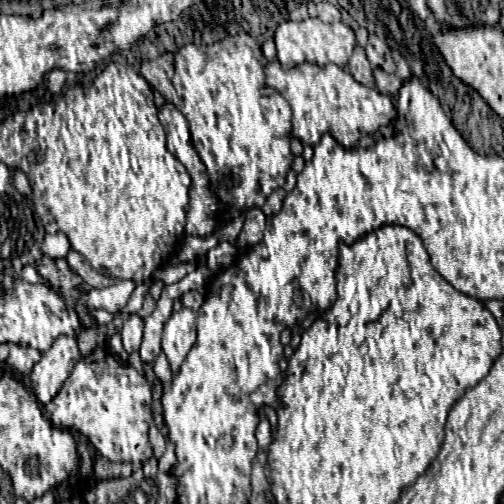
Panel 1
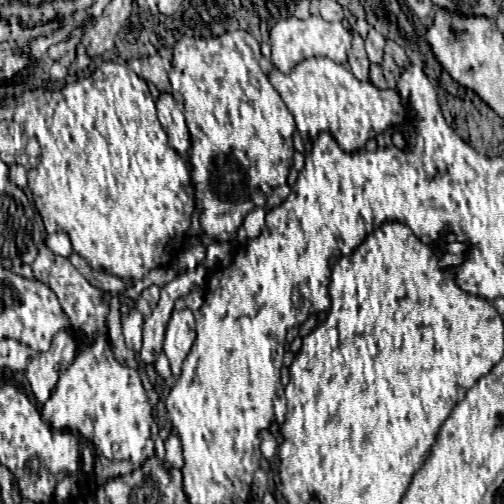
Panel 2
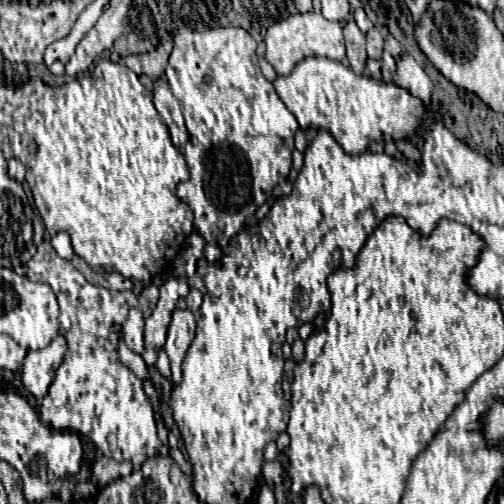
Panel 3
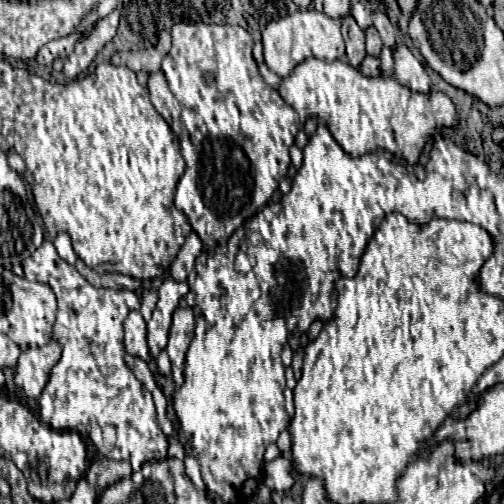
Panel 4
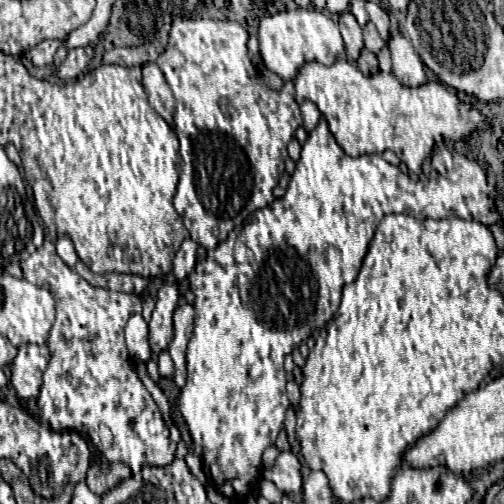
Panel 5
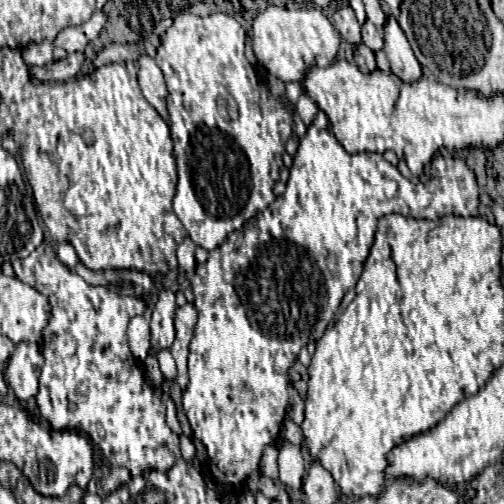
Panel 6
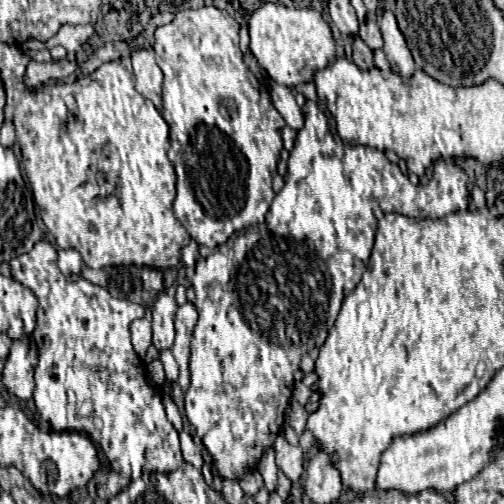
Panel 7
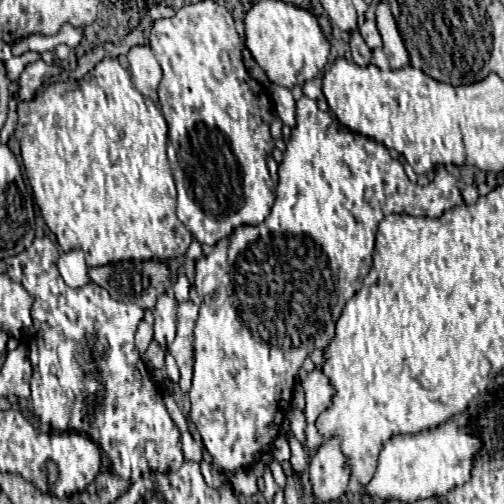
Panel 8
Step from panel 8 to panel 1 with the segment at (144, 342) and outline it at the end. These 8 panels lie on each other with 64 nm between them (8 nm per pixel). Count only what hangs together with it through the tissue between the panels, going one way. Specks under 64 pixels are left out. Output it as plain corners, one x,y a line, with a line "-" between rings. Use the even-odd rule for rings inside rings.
130,314
126,320
124,320
124,326
122,326
122,344
124,344
124,350
128,354
136,352
140,348
140,342
142,342
142,318
138,314

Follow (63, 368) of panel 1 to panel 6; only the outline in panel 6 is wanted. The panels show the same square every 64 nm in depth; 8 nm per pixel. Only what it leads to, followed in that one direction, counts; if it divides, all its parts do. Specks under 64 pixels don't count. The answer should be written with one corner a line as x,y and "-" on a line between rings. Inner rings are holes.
28,342
16,344
16,350
8,360
6,378
10,388
16,392
20,400
36,396
42,366
44,366
44,356
38,344
28,344

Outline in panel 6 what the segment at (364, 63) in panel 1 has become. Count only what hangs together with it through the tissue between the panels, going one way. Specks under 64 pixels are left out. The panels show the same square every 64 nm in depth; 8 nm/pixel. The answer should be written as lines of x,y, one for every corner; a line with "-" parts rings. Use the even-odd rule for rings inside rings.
342,4
336,12
334,12
334,24
340,32
340,36
352,44
352,48
358,48
358,44
362,42
362,36
360,36
360,24
354,16
354,10
348,6
348,4

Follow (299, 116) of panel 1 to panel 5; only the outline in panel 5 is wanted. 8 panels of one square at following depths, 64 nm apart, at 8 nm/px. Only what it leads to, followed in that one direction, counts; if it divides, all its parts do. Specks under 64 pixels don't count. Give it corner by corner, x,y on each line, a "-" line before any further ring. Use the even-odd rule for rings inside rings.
336,60
332,66
306,62
294,78
294,96
298,104
310,100
318,106
348,156
392,150
416,174
440,138
458,140
474,128
484,128
484,116
474,106
462,104
438,82
430,80
420,88
410,88
400,84
394,74
364,76
348,60

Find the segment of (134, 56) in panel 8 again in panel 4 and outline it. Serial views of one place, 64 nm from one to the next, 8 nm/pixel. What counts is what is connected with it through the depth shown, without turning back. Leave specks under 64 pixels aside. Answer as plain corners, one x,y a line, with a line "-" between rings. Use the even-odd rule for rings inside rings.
162,72
150,74
148,76
148,90
150,90
150,100
158,114
168,122
172,132
180,138
182,124
180,124
180,104
176,104
176,98
172,96
168,82
164,80

